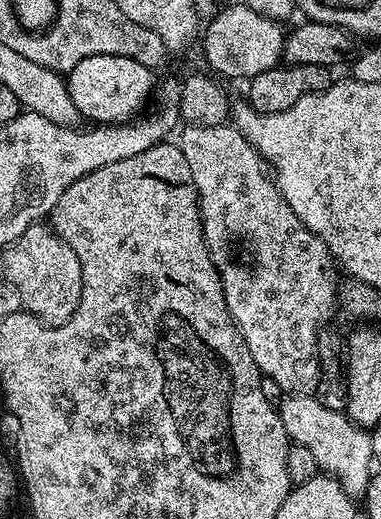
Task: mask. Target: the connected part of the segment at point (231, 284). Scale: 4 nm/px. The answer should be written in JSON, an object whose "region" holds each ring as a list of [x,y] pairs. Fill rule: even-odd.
{"region":[[[184,125],[182,130],[177,145],[185,152],[185,160],[189,160],[189,172],[193,172],[203,235],[223,285],[231,320],[242,332],[249,356],[253,356],[253,364],[257,364],[260,375],[274,379],[284,395],[314,395],[321,377],[319,332],[330,323],[327,321],[334,316],[335,305],[341,302],[341,286],[335,283],[337,263],[326,244],[305,228],[297,212],[285,204],[285,196],[281,196],[279,185],[269,173],[258,148],[236,126]]]}

